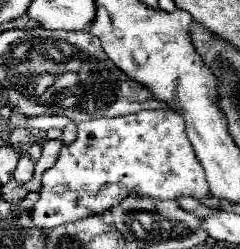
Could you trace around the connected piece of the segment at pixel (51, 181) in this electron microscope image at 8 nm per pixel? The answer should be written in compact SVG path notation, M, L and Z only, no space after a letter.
M143 110L119 118L101 118L91 122L79 122L77 138L71 144L63 144L53 168L43 174L41 198L31 212L31 220L37 228L55 228L73 220L89 218L107 212L121 204L127 196L149 196L157 200L177 200L191 196L199 202L209 198L209 184L193 146L185 134L185 122L173 110Z

